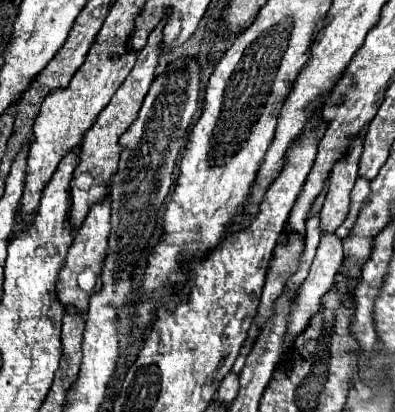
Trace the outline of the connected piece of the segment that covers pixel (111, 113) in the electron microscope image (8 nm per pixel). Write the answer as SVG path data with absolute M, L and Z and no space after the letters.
M166 18L162 20L162 24L158 24L150 32L144 50L138 52L138 60L136 60L132 72L122 82L122 86L116 90L116 94L112 96L108 106L98 114L94 126L84 134L84 142L80 146L80 164L74 170L74 183L78 188L72 184L72 208L70 208L72 228L80 226L80 222L84 220L84 214L88 214L88 206L100 202L108 194L108 182L110 182L110 176L116 172L118 158L120 158L118 138L136 120L136 110L140 110L140 102L144 100L144 94L148 92L148 86L152 84L154 72L156 72L156 66L158 66L158 60L160 60L162 38L164 38L160 26L164 26L164 24L166 24Z

